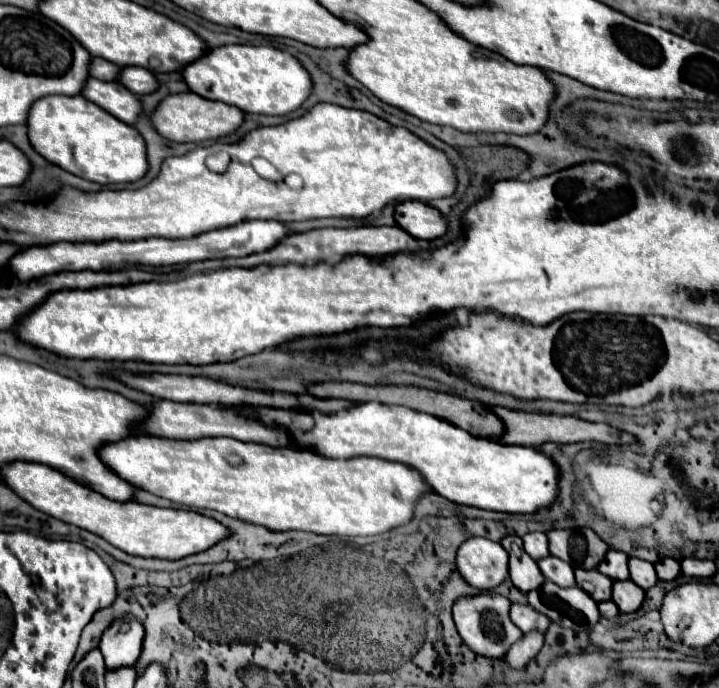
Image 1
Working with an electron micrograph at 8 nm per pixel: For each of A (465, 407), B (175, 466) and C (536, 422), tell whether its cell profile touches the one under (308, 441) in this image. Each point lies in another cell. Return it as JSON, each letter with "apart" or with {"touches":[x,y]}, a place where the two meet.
{"A":{"touches":[428,415]},"B":{"touches":[369,456]},"C":{"touches":[512,444]}}

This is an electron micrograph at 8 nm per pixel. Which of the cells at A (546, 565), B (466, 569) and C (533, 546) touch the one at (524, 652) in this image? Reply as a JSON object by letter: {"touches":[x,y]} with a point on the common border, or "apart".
{"A":"apart","B":"apart","C":"apart"}

